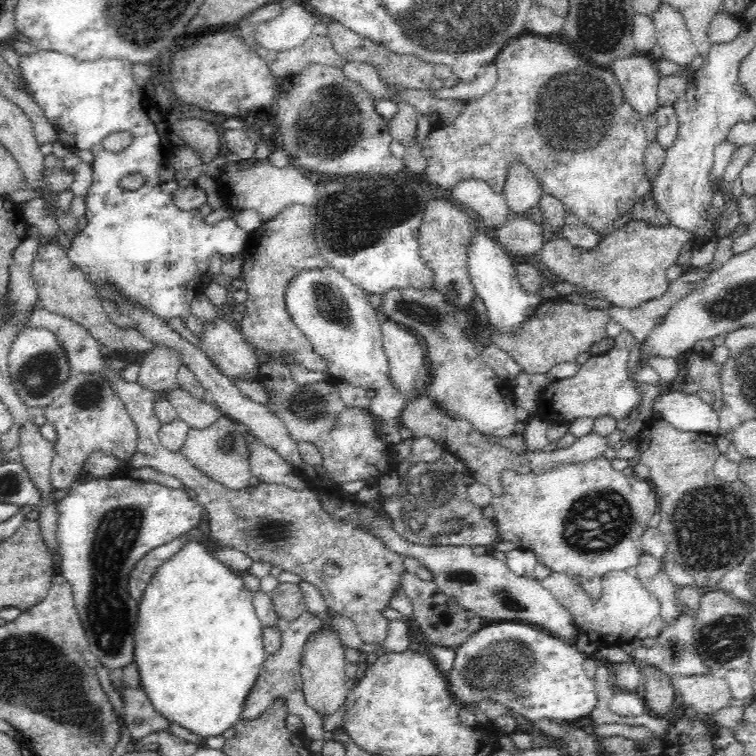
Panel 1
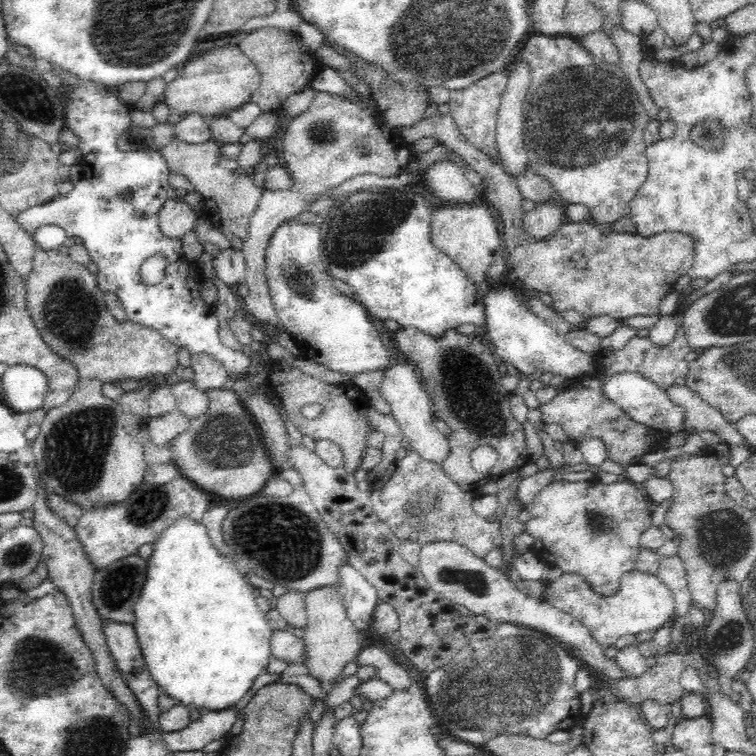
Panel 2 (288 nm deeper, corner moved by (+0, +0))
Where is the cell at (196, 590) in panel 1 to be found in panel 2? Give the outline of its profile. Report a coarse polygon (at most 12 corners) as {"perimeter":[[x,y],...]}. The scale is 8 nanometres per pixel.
{"perimeter":[[202,522],[154,542],[134,610],[178,706],[266,674],[268,614]]}

